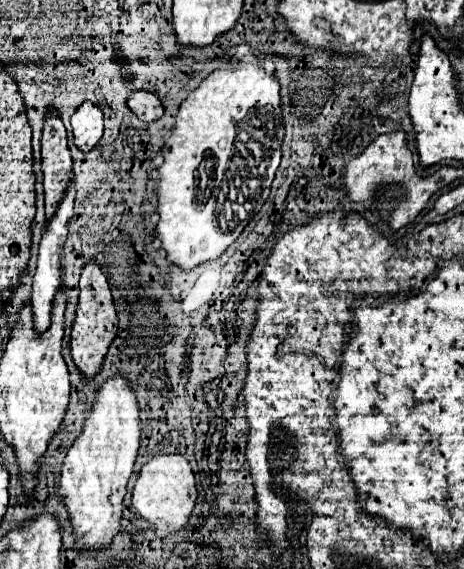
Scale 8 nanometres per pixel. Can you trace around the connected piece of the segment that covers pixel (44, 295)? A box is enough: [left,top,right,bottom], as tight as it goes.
[32,181,74,333]

